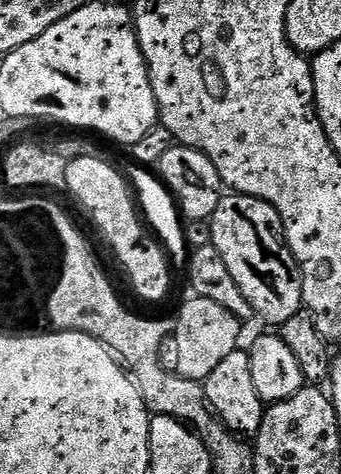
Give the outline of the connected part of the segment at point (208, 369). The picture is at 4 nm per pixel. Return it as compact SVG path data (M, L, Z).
M191 297L180 307L180 316L174 319L174 330L170 336L170 351L176 358L174 370L183 379L206 380L230 353L241 346L240 327L242 321L230 313L230 309L222 309L215 301Z

